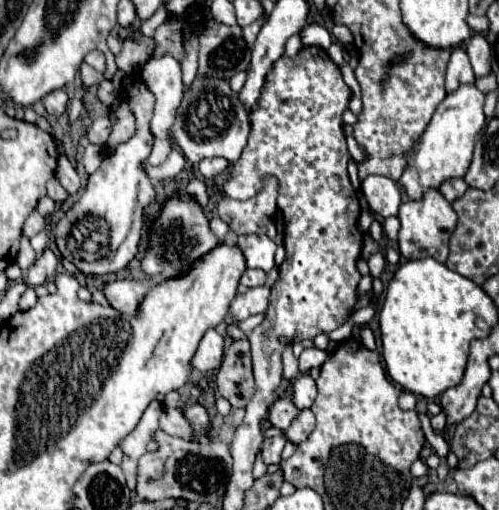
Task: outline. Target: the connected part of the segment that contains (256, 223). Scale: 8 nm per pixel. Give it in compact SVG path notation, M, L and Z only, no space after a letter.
M268 177L264 189L248 201L236 201L230 197L220 199L218 215L224 223L230 225L230 231L236 235L268 235L270 239L274 239L276 195L278 181L274 177Z

